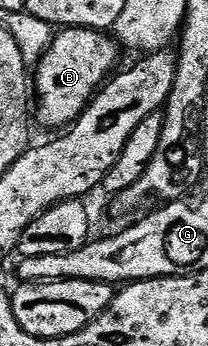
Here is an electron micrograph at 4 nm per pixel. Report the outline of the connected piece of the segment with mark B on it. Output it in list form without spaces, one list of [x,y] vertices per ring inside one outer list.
[[[60,29],[52,37],[50,48],[33,74],[33,90],[34,93],[35,90],[39,93],[38,121],[40,118],[47,126],[63,126],[59,128],[67,128],[74,124],[83,115],[87,103],[95,97],[116,69],[118,49],[120,50],[120,47],[116,39],[102,30]]]

